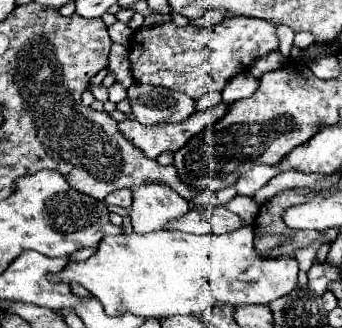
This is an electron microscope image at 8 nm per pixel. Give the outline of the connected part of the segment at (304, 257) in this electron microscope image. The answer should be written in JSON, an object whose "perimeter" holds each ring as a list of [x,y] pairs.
{"perimeter":[[[312,242],[310,246],[296,250],[294,258],[298,260],[298,264],[300,264],[300,270],[304,270],[304,272],[308,272],[308,270],[310,270],[310,266],[312,266],[312,260],[316,258],[316,250],[318,250],[318,248],[320,248],[320,242]]]}

